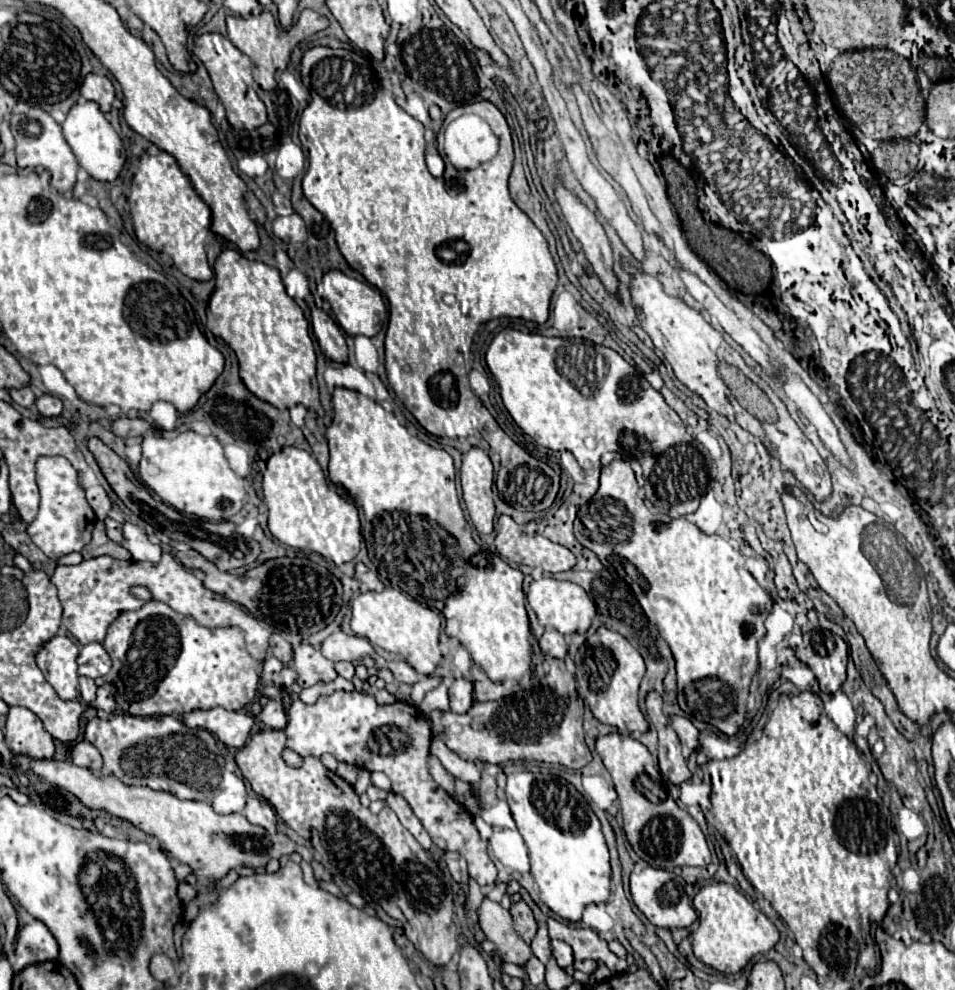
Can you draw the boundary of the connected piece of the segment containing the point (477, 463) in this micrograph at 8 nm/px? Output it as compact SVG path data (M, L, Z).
M471 448L467 454L463 454L461 486L463 500L475 530L479 534L491 534L495 518L495 504L491 498L493 464L487 452L481 448Z

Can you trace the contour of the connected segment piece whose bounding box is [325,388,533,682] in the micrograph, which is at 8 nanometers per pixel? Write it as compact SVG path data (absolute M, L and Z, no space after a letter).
M335 388L335 392L332 395L333 403L333 419L331 426L327 428L327 440L329 440L329 452L331 452L331 458L329 458L329 480L337 486L343 486L347 490L347 494L353 498L353 502L357 506L361 506L363 514L365 514L365 530L363 530L363 538L365 538L365 544L367 544L367 550L369 550L369 558L371 562L375 564L375 568L379 570L379 576L383 580L389 580L391 586L397 586L401 588L405 594L409 594L411 598L415 598L417 602L429 606L429 608L437 608L443 612L445 616L445 632L453 638L457 638L465 650L473 656L473 660L485 670L485 674L495 680L495 682L503 682L507 678L521 678L525 672L529 672L533 668L533 662L531 662L531 646L529 646L529 618L527 618L527 612L525 612L525 594L523 594L523 572L517 570L517 568L511 568L507 562L503 562L499 556L491 554L491 552L485 552L475 540L473 540L473 528L467 524L465 520L465 514L459 506L459 498L457 498L457 490L455 490L455 468L453 468L453 460L451 456L445 452L445 450L437 450L425 442L419 442L419 438L411 436L407 432L405 426L401 426L397 422L397 418L391 414L391 412L385 412L381 404L377 404L375 400L355 392L355 390L349 390L349 388Z

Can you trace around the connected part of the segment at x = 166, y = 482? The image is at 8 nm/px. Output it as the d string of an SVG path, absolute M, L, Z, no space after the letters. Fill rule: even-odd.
M181 432L175 438L163 438L147 434L143 438L139 476L165 504L209 522L231 520L243 508L245 480L229 468L223 444L215 436Z

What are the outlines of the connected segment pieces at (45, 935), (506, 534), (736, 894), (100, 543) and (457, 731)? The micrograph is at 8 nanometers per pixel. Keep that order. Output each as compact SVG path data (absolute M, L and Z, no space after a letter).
M31 922L23 926L17 934L15 964L13 970L21 972L29 964L39 964L45 960L57 960L57 942L43 922Z
M499 516L499 532L495 536L499 556L509 562L543 568L545 572L565 572L575 566L575 556L561 544L555 544L539 534L525 532L509 516Z
M707 884L693 898L699 916L699 928L693 932L693 952L707 966L723 972L739 972L755 954L767 952L779 940L777 926L757 910L754 902L731 884Z
M97 522L95 530L93 530L93 540L81 550L81 556L83 558L97 558L97 556L103 556L103 554L107 554L115 560L131 560L129 552L123 546L119 546L119 544L115 544L107 538L103 522Z
M551 660L551 670L543 676L541 684L533 690L525 690L525 692L515 692L507 698L501 698L501 700L491 700L491 702L475 702L471 706L471 710L467 714L455 714L455 712L443 712L439 714L439 710L431 712L429 714L429 724L431 724L431 730L433 734L441 734L443 742L453 750L457 752L461 758L469 760L469 762L475 762L475 760L481 760L481 762L489 762L489 764L503 764L503 762L509 762L509 760L529 760L529 762L549 762L549 764L563 764L565 768L571 768L571 770L579 770L583 768L585 764L591 762L591 752L583 740L585 732L583 732L583 700L579 698L577 690L575 690L575 684L573 684L573 678L571 674L567 674L561 666L559 666L559 660Z

